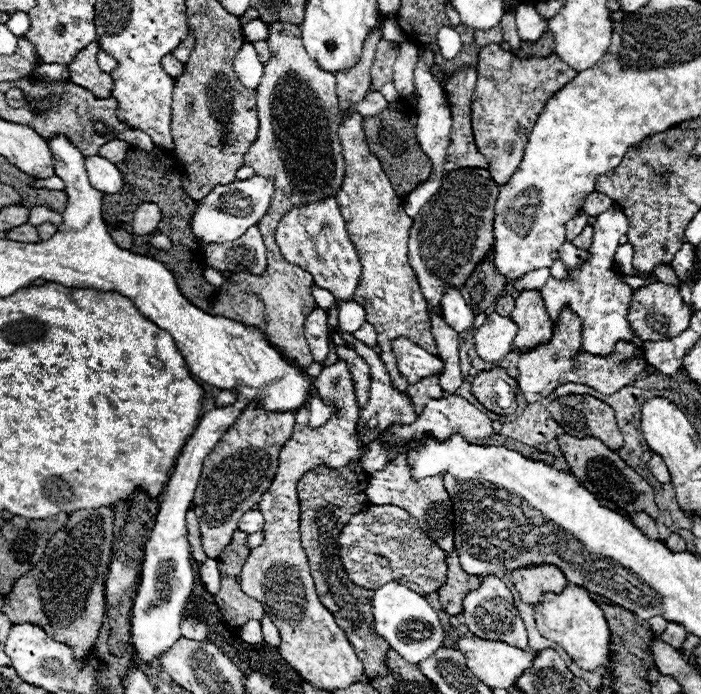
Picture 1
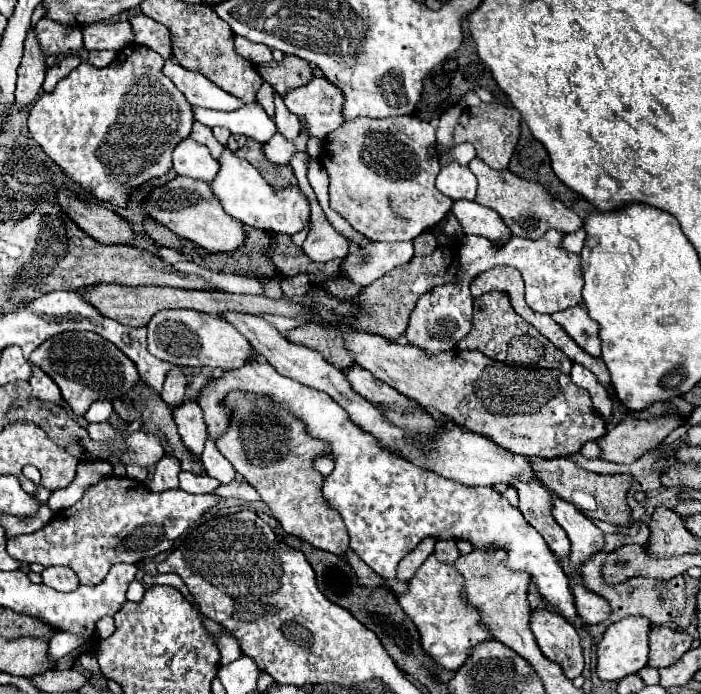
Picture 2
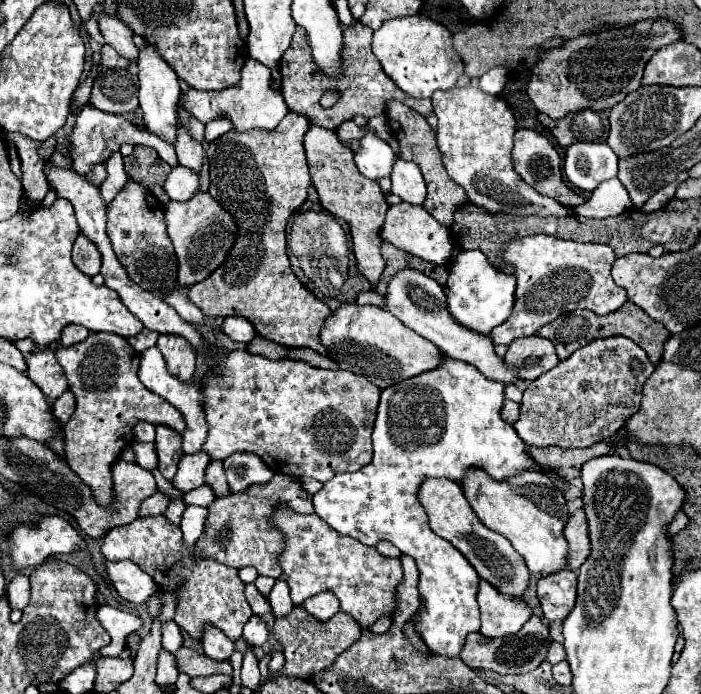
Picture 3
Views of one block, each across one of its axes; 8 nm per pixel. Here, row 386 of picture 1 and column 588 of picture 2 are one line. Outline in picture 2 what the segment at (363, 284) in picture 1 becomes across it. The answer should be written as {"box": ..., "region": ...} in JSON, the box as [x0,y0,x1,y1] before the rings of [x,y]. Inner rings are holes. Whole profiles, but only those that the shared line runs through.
{"box":[346,332,606,458],"region":[[[348,332],[346,344],[358,366],[372,372],[378,380],[386,382],[400,394],[412,398],[426,410],[434,408],[436,412],[448,416],[454,424],[464,426],[470,432],[490,438],[498,446],[512,450],[516,454],[528,458],[558,458],[576,454],[586,442],[598,440],[606,432],[606,424],[600,416],[592,412],[592,402],[586,390],[572,384],[570,376],[560,370],[542,370],[542,368],[516,368],[508,364],[500,364],[480,354],[478,350],[448,350],[434,356],[426,356],[416,346],[388,342],[380,336],[366,332]]]}

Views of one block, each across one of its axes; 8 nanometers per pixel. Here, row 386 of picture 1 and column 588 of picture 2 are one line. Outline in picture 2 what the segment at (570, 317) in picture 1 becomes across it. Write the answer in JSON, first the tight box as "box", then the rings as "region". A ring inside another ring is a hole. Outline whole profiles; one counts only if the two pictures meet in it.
{"box":[552,496,610,624],"region":[[[552,496],[552,518],[564,528],[572,542],[572,554],[570,554],[570,566],[576,572],[574,578],[580,582],[578,576],[578,564],[592,554],[596,554],[604,546],[604,534],[588,520],[572,502],[566,502],[558,496]],[[576,584],[572,592],[574,592],[578,616],[586,624],[598,624],[598,622],[602,622],[602,620],[606,620],[610,616],[610,606],[608,606],[608,602],[604,598],[596,596],[594,592],[586,590],[580,584]]]}

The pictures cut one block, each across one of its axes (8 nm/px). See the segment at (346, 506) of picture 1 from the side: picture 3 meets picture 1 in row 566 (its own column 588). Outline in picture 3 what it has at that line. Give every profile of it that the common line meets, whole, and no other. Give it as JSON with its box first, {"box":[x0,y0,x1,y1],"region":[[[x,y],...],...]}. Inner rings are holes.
{"box":[538,302,670,364],"region":[[[626,302],[622,308],[618,308],[612,314],[606,314],[606,316],[598,316],[594,312],[588,312],[588,310],[576,310],[576,312],[570,312],[570,314],[562,314],[554,322],[542,326],[538,330],[538,334],[544,336],[544,338],[550,338],[554,342],[560,360],[566,360],[568,356],[572,356],[572,352],[586,346],[594,338],[610,338],[610,336],[622,334],[622,336],[628,336],[630,340],[634,340],[648,354],[652,364],[660,362],[662,352],[664,352],[664,342],[670,338],[670,332],[662,324],[654,322],[648,314],[644,314],[642,308],[638,308],[632,302]]]}

